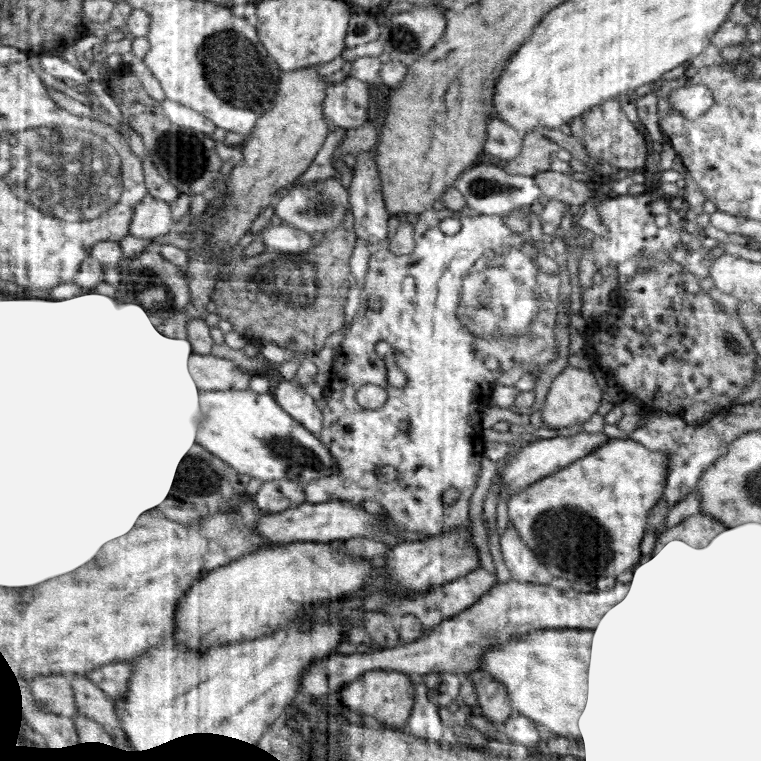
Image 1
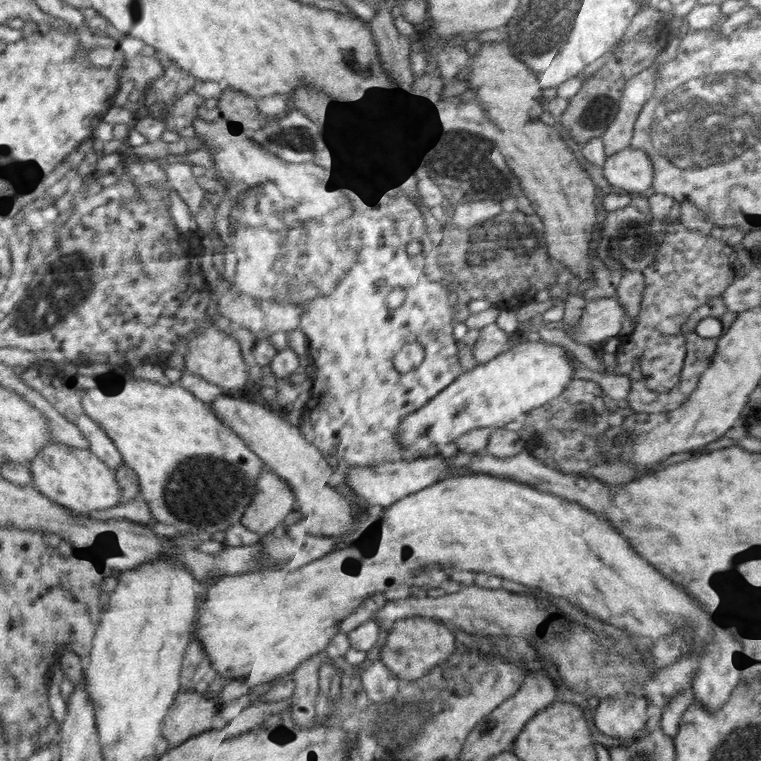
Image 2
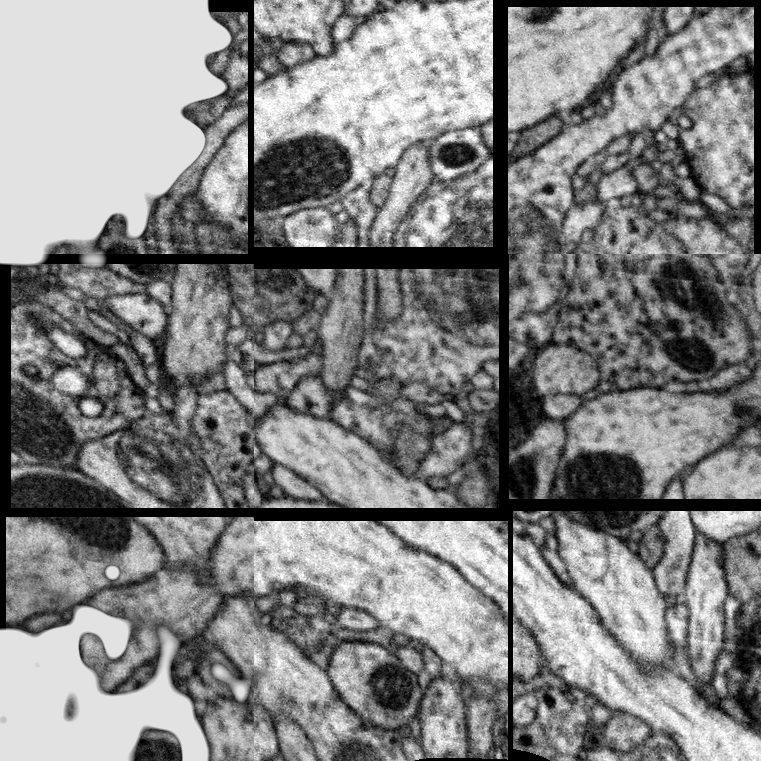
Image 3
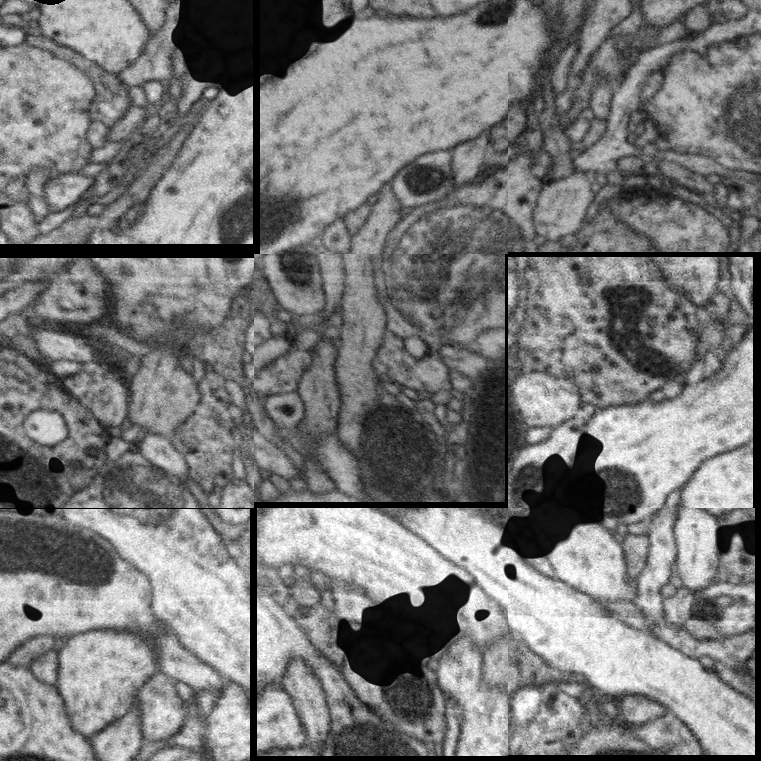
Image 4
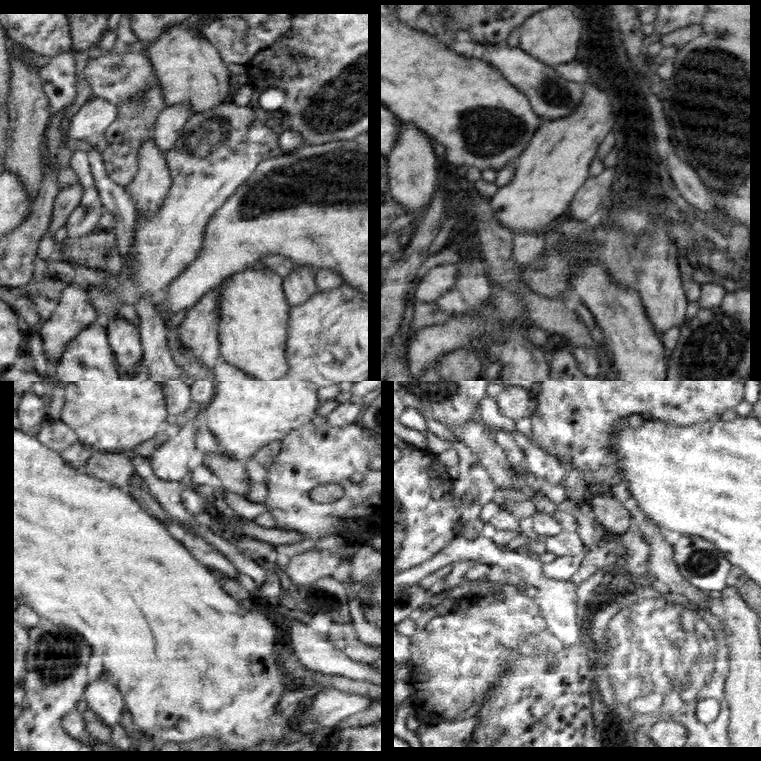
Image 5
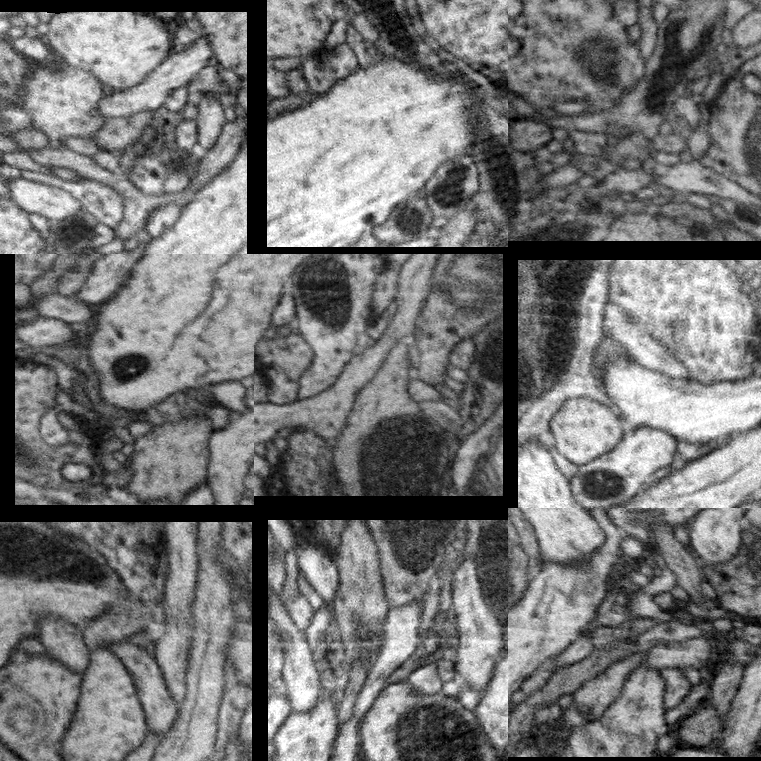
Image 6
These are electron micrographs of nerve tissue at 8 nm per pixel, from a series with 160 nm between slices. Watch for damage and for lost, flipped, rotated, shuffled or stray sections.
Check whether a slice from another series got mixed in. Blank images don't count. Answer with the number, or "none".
none

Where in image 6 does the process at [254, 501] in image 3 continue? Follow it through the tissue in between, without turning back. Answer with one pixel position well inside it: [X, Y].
[237, 536]

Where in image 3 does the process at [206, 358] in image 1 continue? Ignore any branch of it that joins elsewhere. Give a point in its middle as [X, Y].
[143, 313]

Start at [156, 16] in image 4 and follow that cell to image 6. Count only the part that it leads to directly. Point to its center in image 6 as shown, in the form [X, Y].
[211, 121]

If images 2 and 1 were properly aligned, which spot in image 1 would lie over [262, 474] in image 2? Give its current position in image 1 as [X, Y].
[526, 513]

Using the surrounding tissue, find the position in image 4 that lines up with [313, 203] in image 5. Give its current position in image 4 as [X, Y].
[29, 571]

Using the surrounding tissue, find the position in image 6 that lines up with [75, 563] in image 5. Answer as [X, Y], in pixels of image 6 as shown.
[323, 192]

